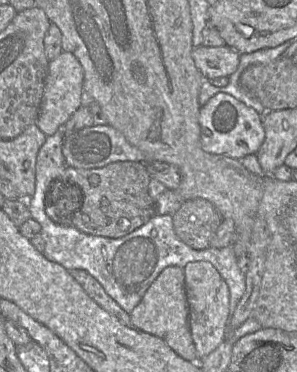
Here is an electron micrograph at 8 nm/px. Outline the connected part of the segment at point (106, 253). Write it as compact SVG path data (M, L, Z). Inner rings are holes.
M61 125L54 135L47 136L37 155L35 192L27 200L31 217L41 226L40 234L45 241L42 255L46 259L60 264L68 271L81 269L88 272L128 314L139 304L147 289L163 269L168 266L183 268L189 262L207 261L216 268L229 290L229 315L225 326L225 339L231 334L235 340L239 340L262 328L252 317L236 329L230 325L230 320L245 292L246 285L244 268L235 254L233 244L220 249L212 247L202 250L193 249L177 237L173 228L172 215L168 214L154 214L145 224L120 238L89 235L76 228L64 227L53 222L45 211L45 197L52 182L58 179L67 167L62 153L64 139L64 125Z

